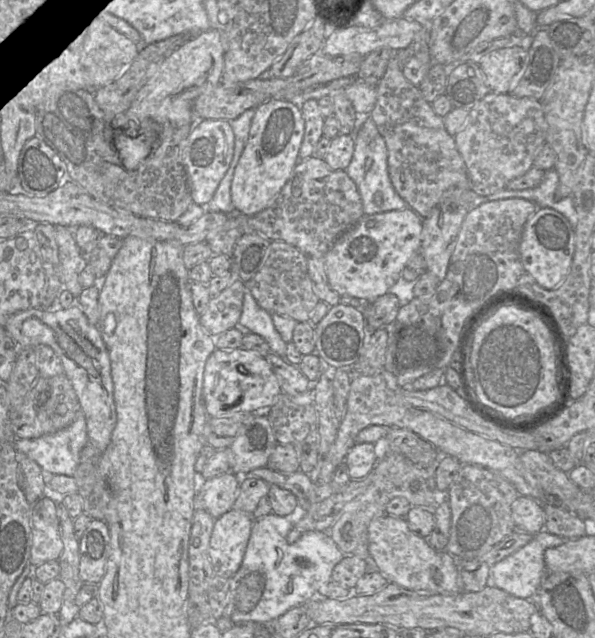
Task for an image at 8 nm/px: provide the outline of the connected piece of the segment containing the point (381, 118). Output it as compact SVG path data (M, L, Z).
M396 56L389 60L385 74L376 88L377 99L370 117L386 143L388 173L391 183L408 207L413 209L421 218L426 218L447 189L450 187L470 188L464 160L456 148L454 137L447 132L443 118L438 116L432 105L423 98L418 86L413 85L405 78L400 61Z

